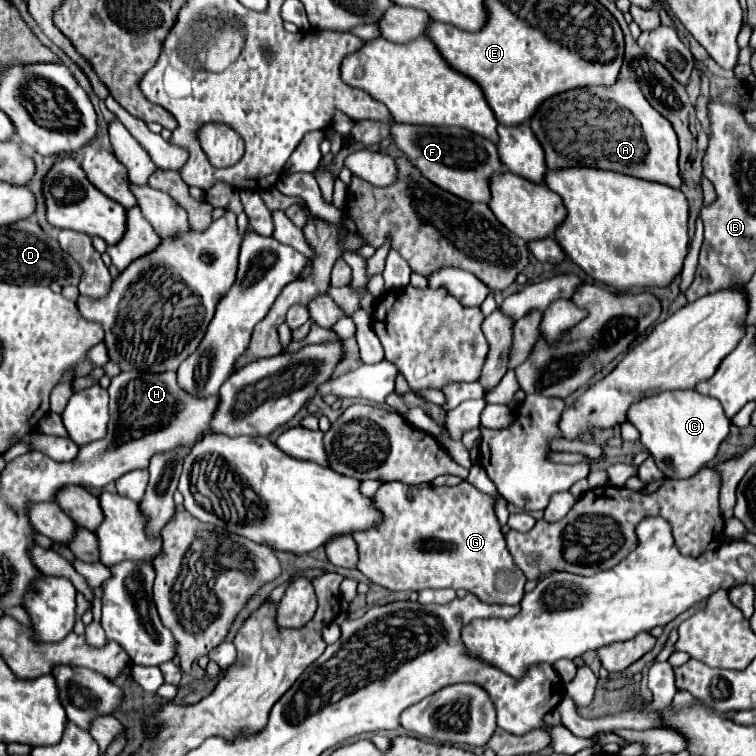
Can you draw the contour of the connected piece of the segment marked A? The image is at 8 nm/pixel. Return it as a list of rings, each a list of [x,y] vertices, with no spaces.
[[[617,80],[613,86],[583,86],[547,98],[531,116],[529,126],[545,150],[549,168],[589,166],[635,178],[681,186],[677,136],[641,94],[635,80]]]

